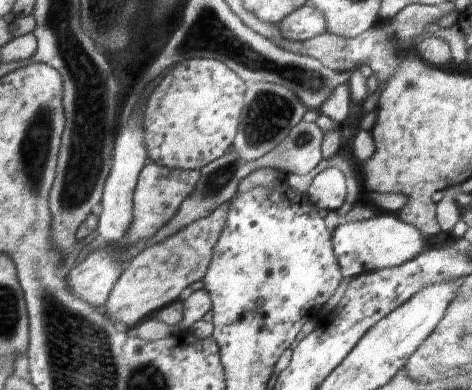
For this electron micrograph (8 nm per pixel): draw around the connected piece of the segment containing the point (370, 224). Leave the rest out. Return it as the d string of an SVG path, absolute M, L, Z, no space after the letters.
M378 212L373 218L339 223L333 231L334 252L341 263L342 278L353 278L362 275L364 272L378 271L382 268L397 268L402 264L409 263L411 258L418 258L421 250L425 248L425 238L421 236L422 230L415 228L413 224L401 222L397 214Z

